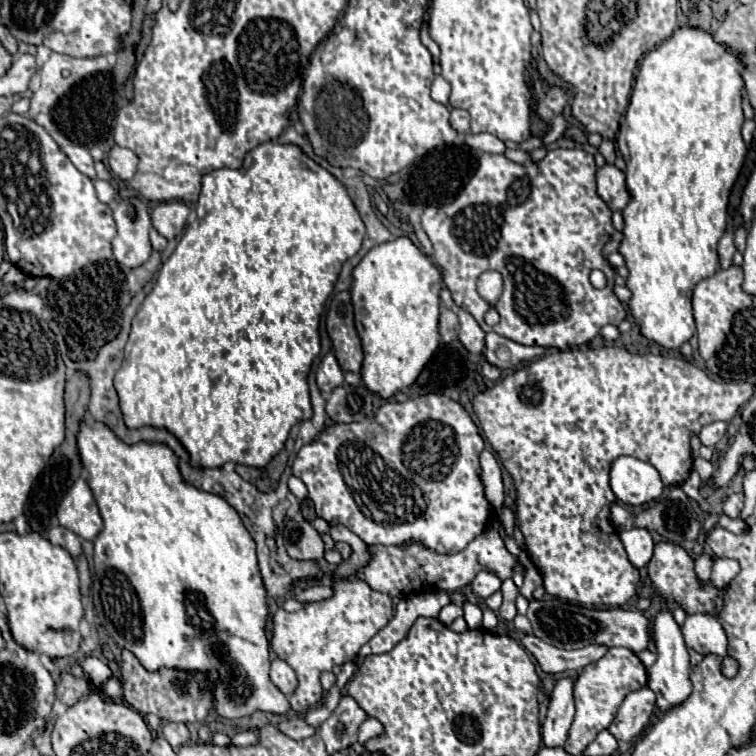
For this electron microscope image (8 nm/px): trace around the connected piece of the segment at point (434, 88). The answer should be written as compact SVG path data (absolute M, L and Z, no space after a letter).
M436 75L431 86L431 97L444 105L449 102L451 88L441 75Z

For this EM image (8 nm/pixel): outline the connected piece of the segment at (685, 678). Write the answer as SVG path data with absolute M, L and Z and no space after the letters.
M663 610L657 614L655 624L653 624L653 640L655 640L655 650L657 650L657 660L655 664L647 670L649 676L649 688L657 694L657 708L661 712L671 710L675 704L681 704L683 700L687 700L687 696L691 694L691 666L689 666L689 654L687 654L687 646L681 634L681 628L675 624L671 612Z

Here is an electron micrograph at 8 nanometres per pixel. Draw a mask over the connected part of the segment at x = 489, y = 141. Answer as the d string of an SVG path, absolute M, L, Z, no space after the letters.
M467 134L465 142L467 142L467 146L481 150L481 152L489 152L489 154L503 154L507 150L505 142L491 134Z

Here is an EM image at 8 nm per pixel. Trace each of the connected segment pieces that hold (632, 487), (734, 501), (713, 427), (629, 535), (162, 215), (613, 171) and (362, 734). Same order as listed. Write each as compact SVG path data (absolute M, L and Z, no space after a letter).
M621 456L611 466L611 488L615 496L629 506L653 502L663 492L659 472L643 460Z
M731 494L731 496L725 500L725 506L723 506L725 514L731 516L731 518L737 518L739 512L741 512L741 508L743 508L743 494Z
M719 420L719 422L711 422L711 424L707 424L707 426L701 428L699 438L701 438L701 442L703 442L705 446L713 448L713 446L723 438L725 430L727 430L727 422L721 422L721 420Z
M633 528L627 532L619 532L619 538L625 546L627 558L635 568L647 566L653 556L653 538L645 528Z
M161 202L159 206L153 208L151 212L151 222L155 230L165 236L167 240L173 240L179 236L185 228L189 216L189 208L183 202Z
M605 164L597 170L597 194L611 212L621 212L631 200L625 174L611 164Z
M367 718L359 728L359 742L367 742L369 738L375 738L381 734L383 734L383 724L379 724L379 720L375 718Z

